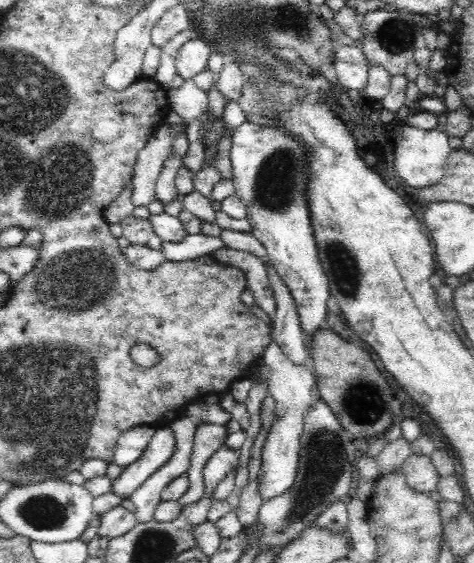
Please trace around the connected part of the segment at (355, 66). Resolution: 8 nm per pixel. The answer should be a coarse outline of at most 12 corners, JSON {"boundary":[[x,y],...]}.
{"boundary":[[336,46],[334,68],[347,90],[363,92],[369,62],[360,46]]}

